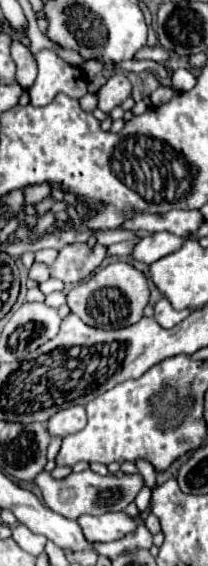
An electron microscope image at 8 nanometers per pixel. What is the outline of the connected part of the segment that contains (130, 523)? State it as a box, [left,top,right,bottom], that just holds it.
[78,512,148,542]

